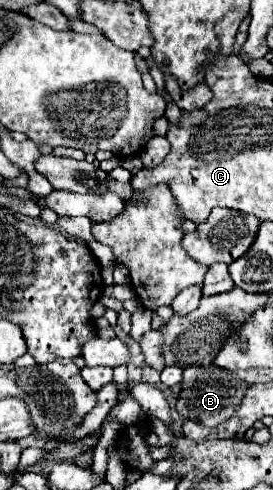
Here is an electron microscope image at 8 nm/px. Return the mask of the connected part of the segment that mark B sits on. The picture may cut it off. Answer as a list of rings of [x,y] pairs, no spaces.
[[[213,364],[193,366],[183,370],[181,392],[175,408],[185,420],[197,420],[207,428],[213,428],[219,426],[219,422],[225,422],[225,418],[233,416],[233,410],[237,410],[237,406],[243,402],[247,388],[249,384],[243,378],[239,378],[235,372],[221,370],[219,366]]]

